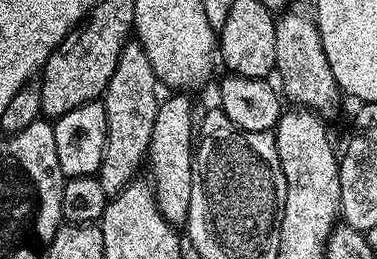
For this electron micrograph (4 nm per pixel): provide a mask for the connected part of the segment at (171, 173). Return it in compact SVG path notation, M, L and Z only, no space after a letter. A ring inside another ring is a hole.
M172 93L161 102L154 117L154 133L146 156L147 170L152 170L150 182L158 209L166 222L184 225L190 209L190 185L192 184L192 156L194 154L194 123L192 127L192 103L187 94Z

